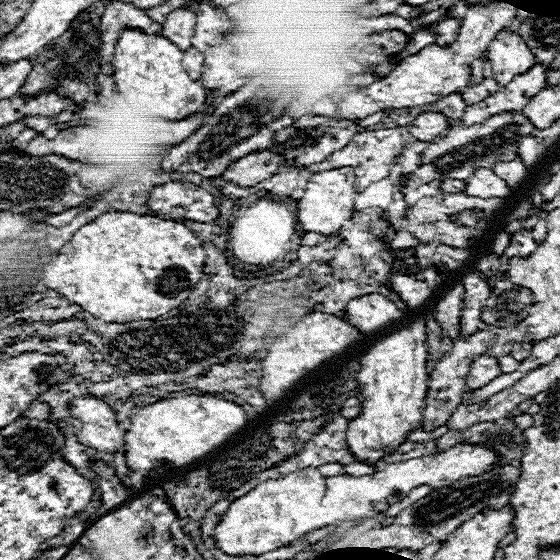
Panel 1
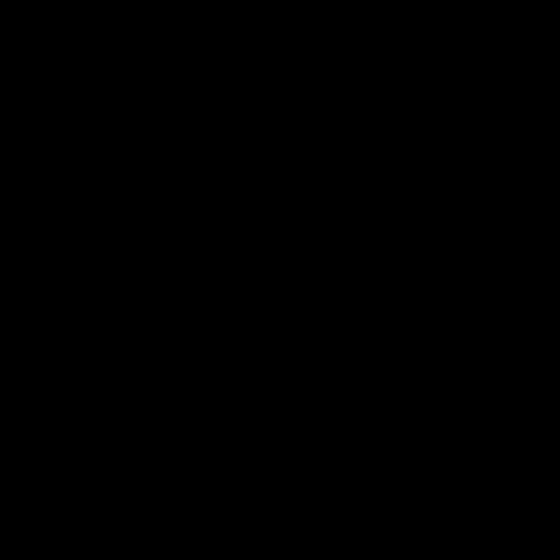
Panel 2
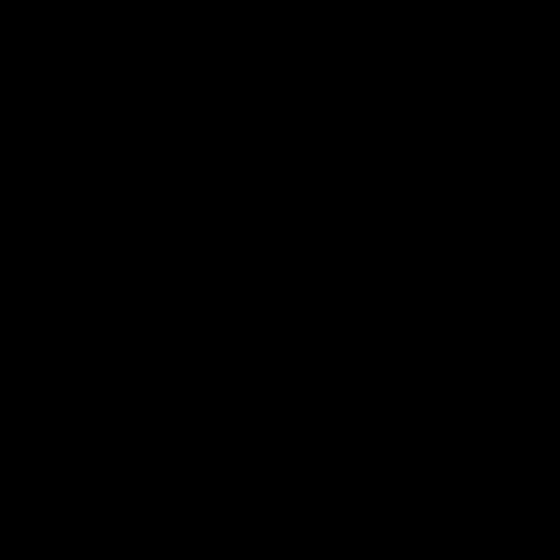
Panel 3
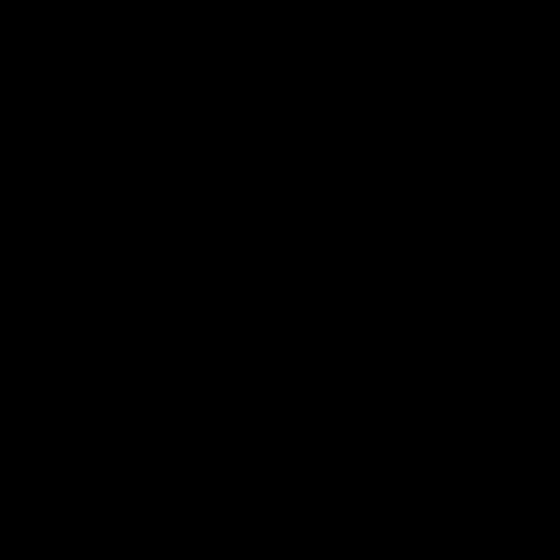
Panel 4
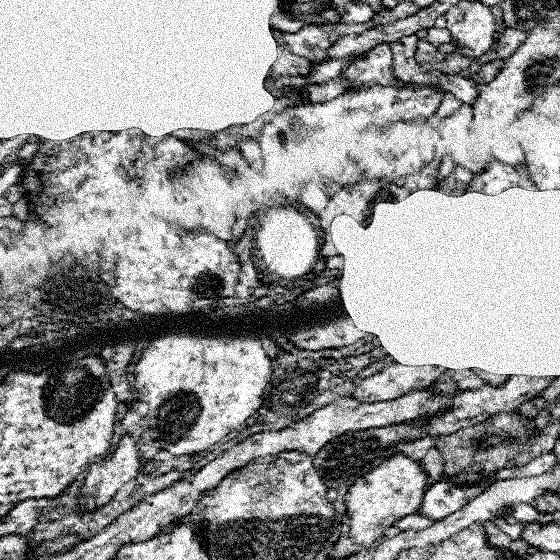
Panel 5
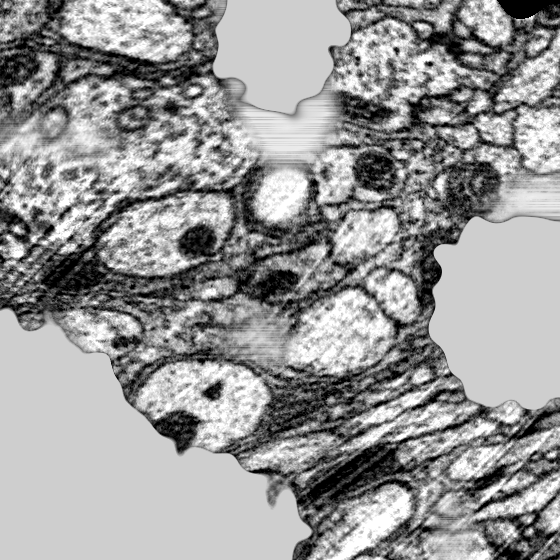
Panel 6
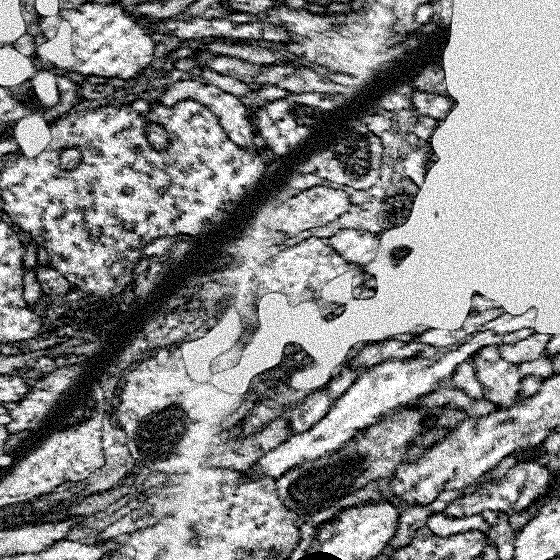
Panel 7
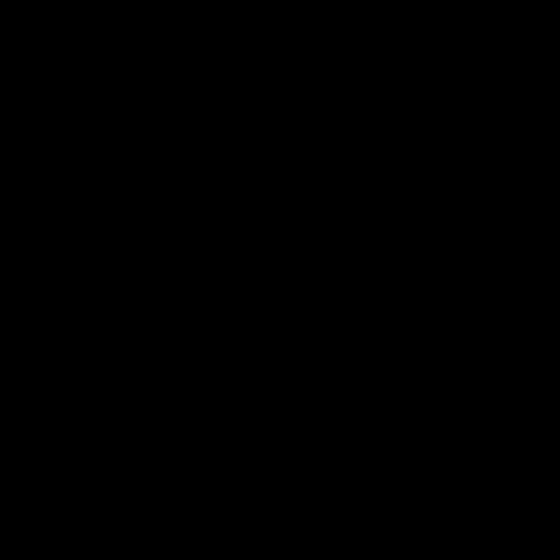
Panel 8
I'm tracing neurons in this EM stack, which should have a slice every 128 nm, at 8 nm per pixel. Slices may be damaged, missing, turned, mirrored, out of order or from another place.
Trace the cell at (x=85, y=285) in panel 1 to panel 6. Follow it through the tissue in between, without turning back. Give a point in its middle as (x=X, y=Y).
(x=146, y=240)

